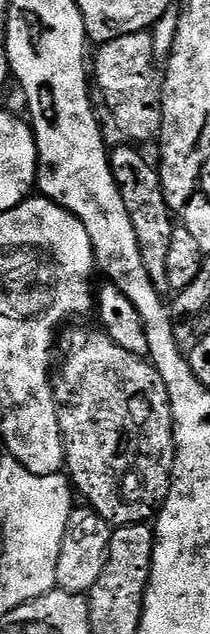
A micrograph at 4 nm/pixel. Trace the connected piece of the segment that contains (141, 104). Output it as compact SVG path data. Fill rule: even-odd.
M125 31L122 32L121 36L117 37L114 41L106 41L100 46L101 49L97 53L97 81L95 77L95 85L101 88L101 93L105 96L103 99L103 105L110 110L115 119L115 123L118 125L120 132L124 134L125 137L129 136L130 142L139 143L137 141L149 141L151 142L158 136L161 129L161 84L159 80L159 65L157 67L156 63L153 62L153 41L149 38L150 34L145 31Z

